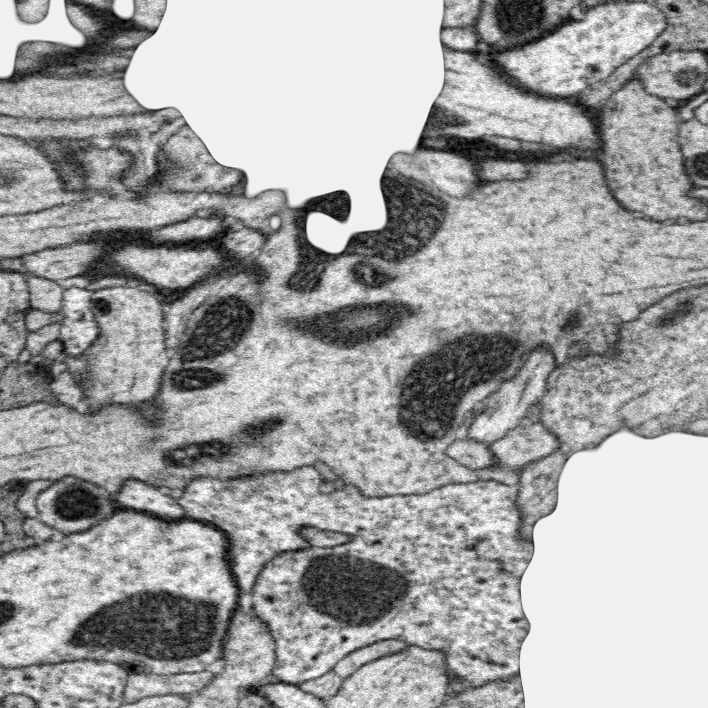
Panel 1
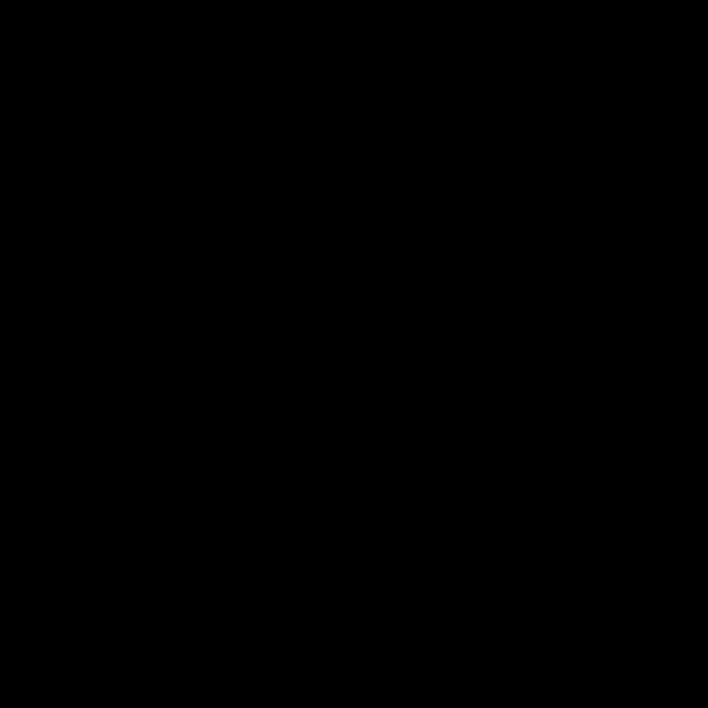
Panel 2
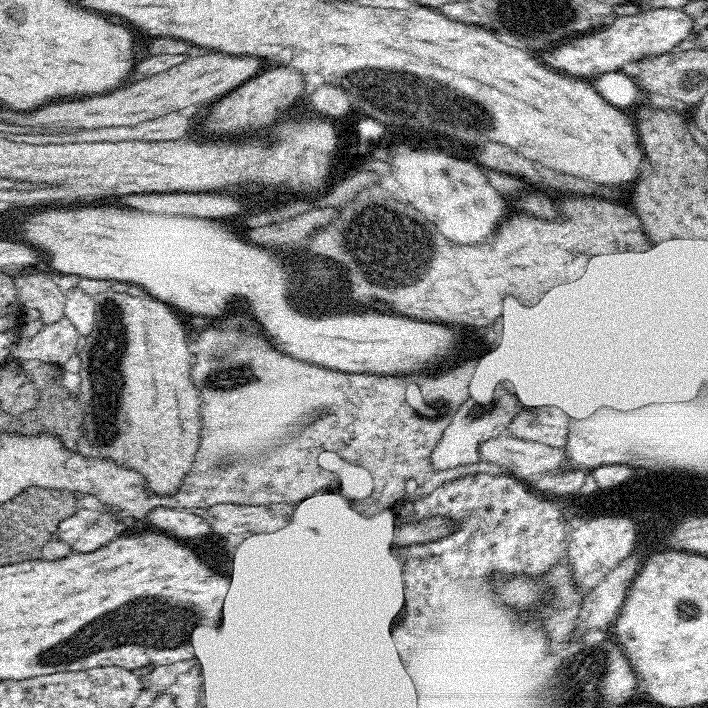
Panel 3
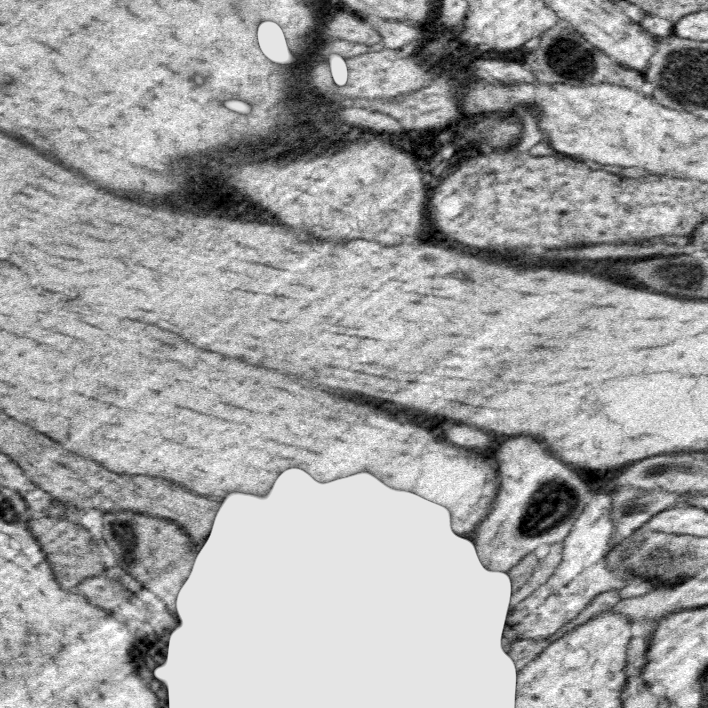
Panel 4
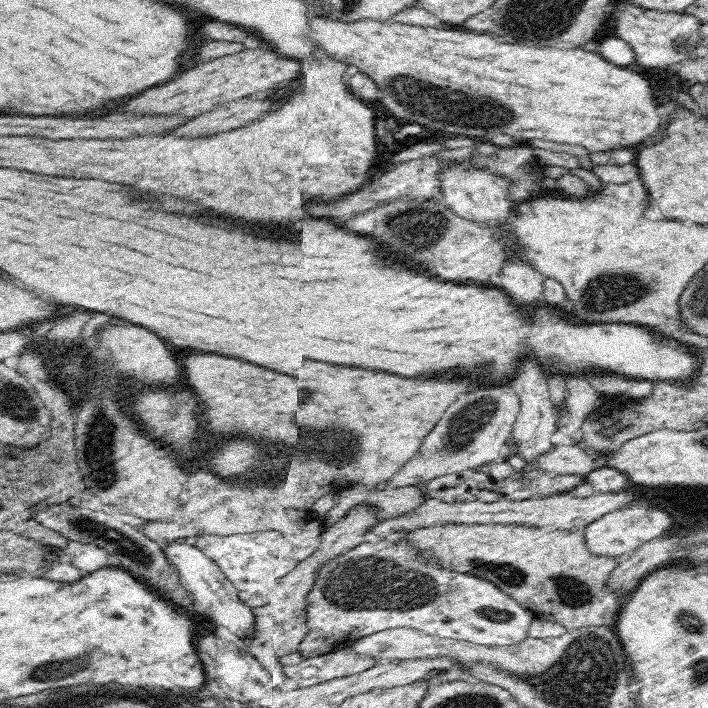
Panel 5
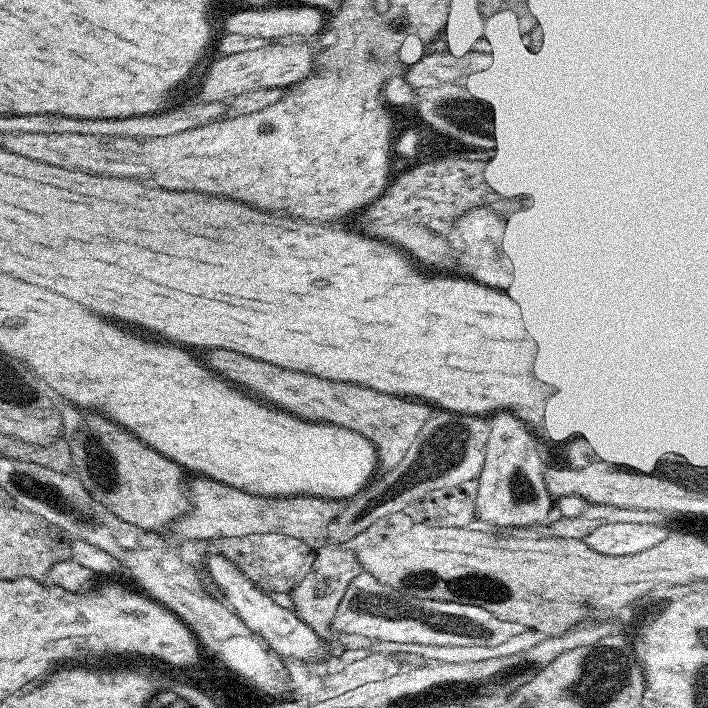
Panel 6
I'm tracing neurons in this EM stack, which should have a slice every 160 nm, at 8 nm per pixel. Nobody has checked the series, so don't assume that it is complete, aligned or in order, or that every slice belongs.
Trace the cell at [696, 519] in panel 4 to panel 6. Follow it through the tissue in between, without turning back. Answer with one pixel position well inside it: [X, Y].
[618, 539]

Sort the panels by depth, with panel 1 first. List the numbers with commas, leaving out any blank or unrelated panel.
1, 3, 5, 6, 4

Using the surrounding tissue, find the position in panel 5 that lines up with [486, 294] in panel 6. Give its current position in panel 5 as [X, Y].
[509, 286]

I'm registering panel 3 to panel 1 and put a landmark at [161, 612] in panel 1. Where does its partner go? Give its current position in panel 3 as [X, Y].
[167, 605]

